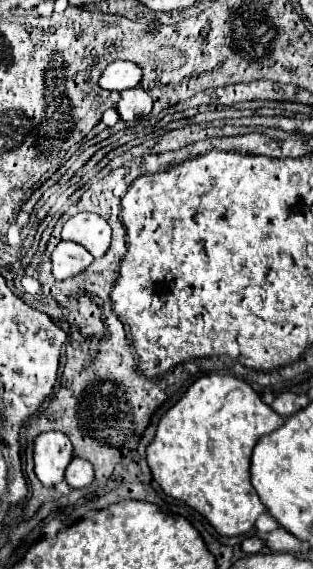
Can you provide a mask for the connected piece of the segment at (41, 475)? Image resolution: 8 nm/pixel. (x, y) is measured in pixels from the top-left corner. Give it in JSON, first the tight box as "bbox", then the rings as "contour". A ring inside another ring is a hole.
{"bbox":[33,431,73,487],"contour":[[[59,431],[39,433],[33,439],[33,461],[35,461],[37,479],[45,487],[53,487],[55,483],[63,481],[71,455],[73,455],[73,447],[67,435]]]}

